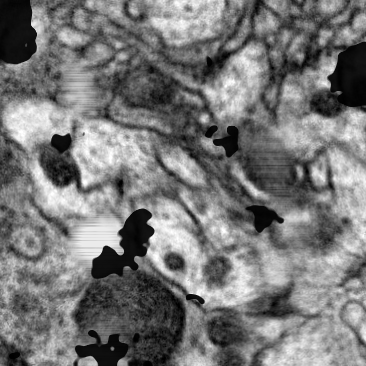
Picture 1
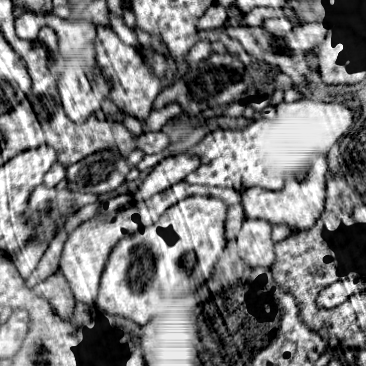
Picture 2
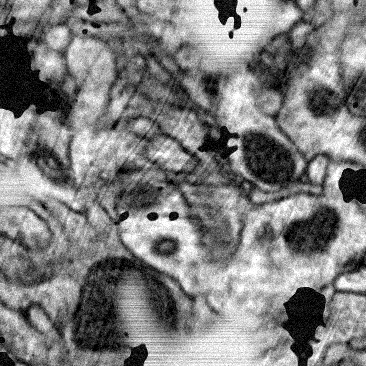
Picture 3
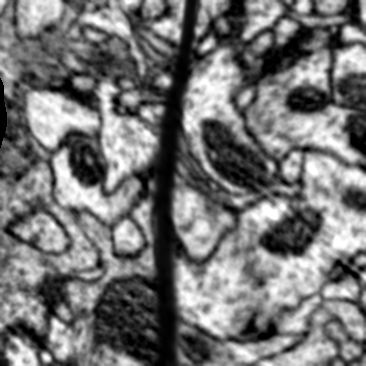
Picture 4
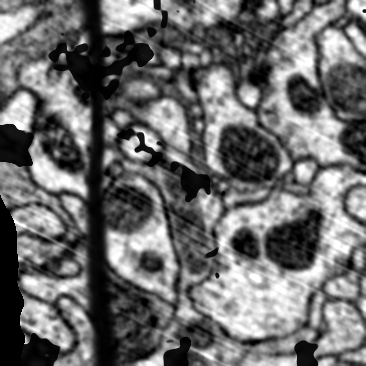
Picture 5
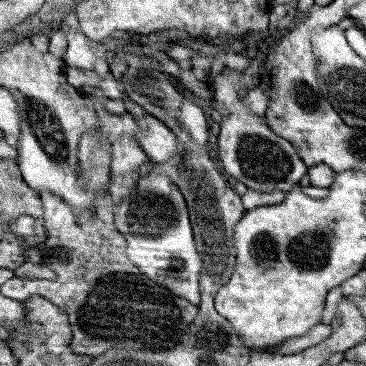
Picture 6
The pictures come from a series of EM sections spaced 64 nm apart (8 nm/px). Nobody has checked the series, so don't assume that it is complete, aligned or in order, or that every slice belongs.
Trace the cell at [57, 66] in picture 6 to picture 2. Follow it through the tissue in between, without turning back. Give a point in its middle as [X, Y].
[295, 208]

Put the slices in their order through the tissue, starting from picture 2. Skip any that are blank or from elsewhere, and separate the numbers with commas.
2, 1, 4, 3, 5, 6

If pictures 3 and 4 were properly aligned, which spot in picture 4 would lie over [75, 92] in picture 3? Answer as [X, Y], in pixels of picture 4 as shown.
[96, 83]

